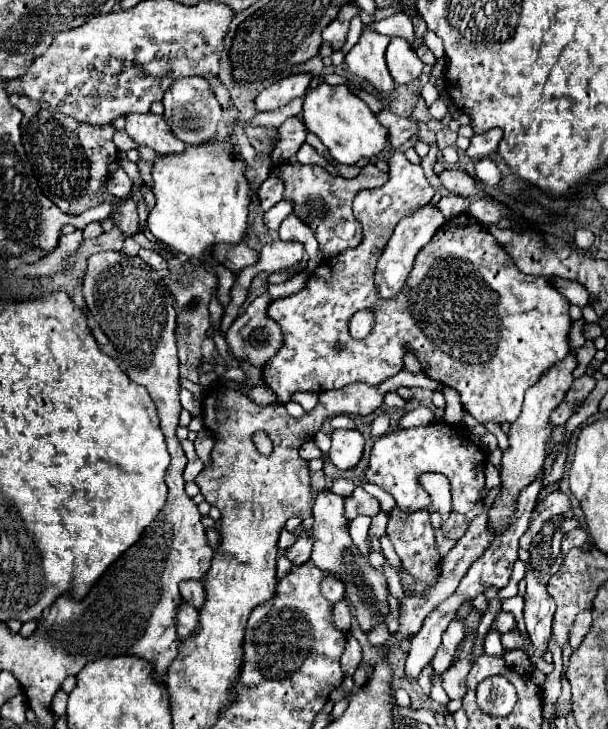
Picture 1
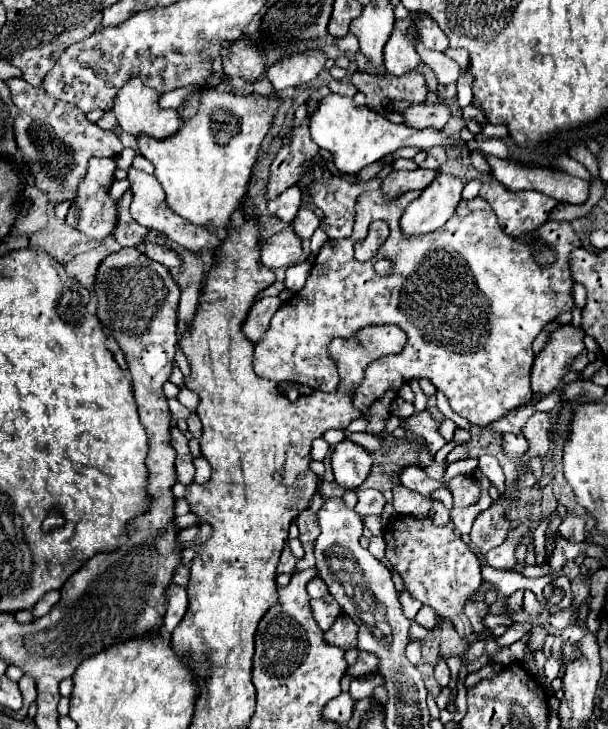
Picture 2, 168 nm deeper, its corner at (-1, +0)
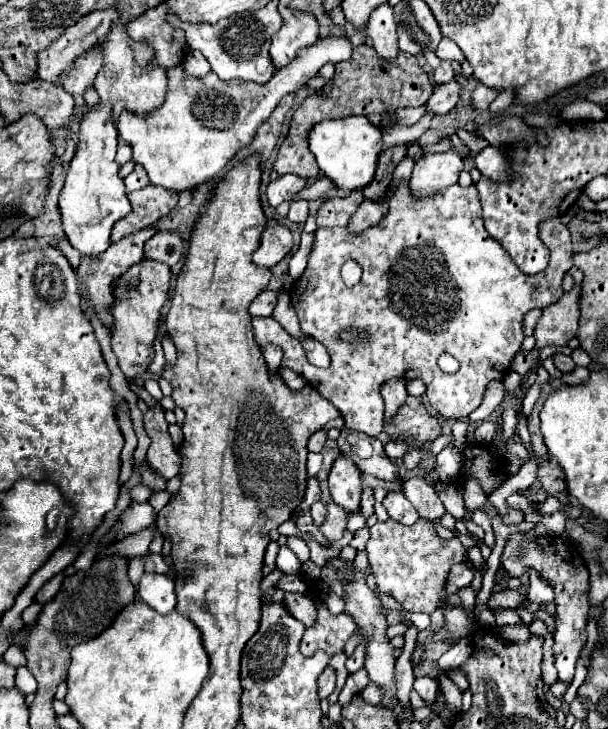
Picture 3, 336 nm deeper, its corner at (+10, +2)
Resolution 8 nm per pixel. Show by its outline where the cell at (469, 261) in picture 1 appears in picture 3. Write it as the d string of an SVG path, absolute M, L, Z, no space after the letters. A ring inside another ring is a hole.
M401 180L397 182L391 196L389 212L377 226L367 228L357 236L349 234L345 228L319 228L315 234L315 248L309 258L309 268L303 272L301 278L295 280L291 288L291 302L297 312L301 332L319 340L327 348L331 356L329 368L321 370L309 364L301 342L289 336L271 316L253 318L255 340L261 348L267 342L281 346L281 366L303 374L303 378L313 388L317 388L321 396L337 406L347 428L365 432L367 436L377 436L383 431L384 402L379 390L381 384L391 378L423 380L427 384L429 402L441 416L467 418L481 404L487 384L493 380L501 380L509 372L511 360L525 338L523 316L531 308L545 308L553 304L563 294L563 274L573 266L569 230L561 224L559 218L551 218L539 226L539 236L551 252L549 266L537 276L527 276L515 266L507 250L487 234L481 218L479 194L473 184L467 188L453 184L449 188L443 188L435 196L415 198L411 196L409 182ZM347 260L355 260L363 268L361 282L351 288L345 286L339 274L341 266ZM343 330L355 330L357 340L343 340ZM441 352L455 356L461 362L461 372L443 374L437 366L437 358L441 356Z

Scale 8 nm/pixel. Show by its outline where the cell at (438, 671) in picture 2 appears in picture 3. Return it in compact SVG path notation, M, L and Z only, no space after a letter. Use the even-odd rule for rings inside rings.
M424 676L415 679L413 688L419 694L419 696L425 701L426 706L432 709L433 704L436 700L438 683L434 679L428 676Z

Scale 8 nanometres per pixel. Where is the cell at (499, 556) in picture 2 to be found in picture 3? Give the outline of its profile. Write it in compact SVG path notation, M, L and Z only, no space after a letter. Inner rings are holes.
M455 564L453 572L449 572L449 584L445 584L445 594L451 596L455 594L459 588L469 586L473 580L473 570L467 568L465 564Z

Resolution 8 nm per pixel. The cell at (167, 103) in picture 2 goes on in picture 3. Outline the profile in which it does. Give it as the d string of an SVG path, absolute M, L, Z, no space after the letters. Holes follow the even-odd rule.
M195 50L187 52L187 56L185 56L185 72L189 76L205 76L209 70L211 70L211 66L209 66L209 62L205 60L205 56L201 52L195 52Z

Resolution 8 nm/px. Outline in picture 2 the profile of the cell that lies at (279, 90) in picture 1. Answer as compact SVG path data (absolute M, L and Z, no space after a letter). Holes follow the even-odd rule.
M304 52L288 56L280 62L276 62L268 72L268 80L272 82L272 88L276 92L282 92L284 88L296 88L306 82L312 82L324 68L326 62L324 52Z

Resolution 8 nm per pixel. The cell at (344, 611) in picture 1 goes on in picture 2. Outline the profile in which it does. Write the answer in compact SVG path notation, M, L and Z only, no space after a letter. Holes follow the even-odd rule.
M332 594L320 598L320 600L312 600L312 614L318 622L318 626L322 630L328 630L332 626L332 622L342 614L340 606L336 606L336 600L332 598Z

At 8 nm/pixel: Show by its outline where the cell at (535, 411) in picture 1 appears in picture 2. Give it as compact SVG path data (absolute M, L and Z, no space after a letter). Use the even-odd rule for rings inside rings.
M562 326L552 332L546 348L536 356L532 366L532 392L538 400L552 394L566 372L570 372L572 362L584 350L584 332L574 326Z

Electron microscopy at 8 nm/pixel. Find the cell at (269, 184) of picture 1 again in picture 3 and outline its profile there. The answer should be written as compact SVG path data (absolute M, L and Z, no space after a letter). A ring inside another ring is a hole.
M361 44L353 50L353 58L347 62L339 62L335 66L335 76L331 80L329 94L315 92L309 94L301 106L293 114L293 122L289 128L287 140L281 144L277 160L273 164L271 180L281 178L283 174L297 174L301 178L317 178L319 168L315 162L315 156L311 156L311 150L307 148L307 136L313 128L313 124L327 120L327 118L341 118L341 116L353 116L361 114L365 116L373 126L381 128L385 120L395 118L395 110L401 106L423 106L429 96L433 94L433 86L429 82L427 72L419 66L415 56L409 56L405 52L397 54L397 60L381 60L377 58L377 52L373 52L373 46Z

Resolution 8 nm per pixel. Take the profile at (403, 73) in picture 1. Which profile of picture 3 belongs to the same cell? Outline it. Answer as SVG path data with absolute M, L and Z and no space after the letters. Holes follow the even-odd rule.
M381 4L381 8L373 10L373 16L369 16L367 34L381 58L393 60L397 56L397 24L391 4Z

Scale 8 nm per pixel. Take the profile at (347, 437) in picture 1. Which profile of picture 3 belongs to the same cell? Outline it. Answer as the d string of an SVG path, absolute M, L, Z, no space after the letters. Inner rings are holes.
M339 456L329 474L329 490L335 504L339 504L347 514L359 512L361 500L361 472L359 468L347 460L347 456Z

